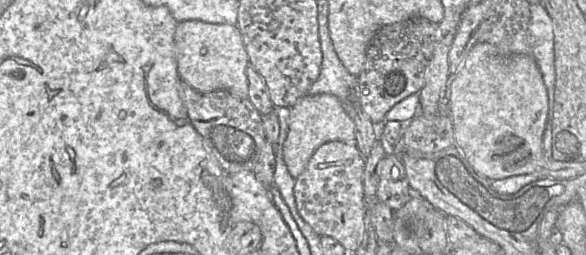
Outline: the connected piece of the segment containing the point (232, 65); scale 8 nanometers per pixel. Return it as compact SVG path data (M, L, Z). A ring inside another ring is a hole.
M182 21L176 27L175 53L181 80L195 90L204 93L225 90L236 98L249 97L246 74L249 57L237 25Z

